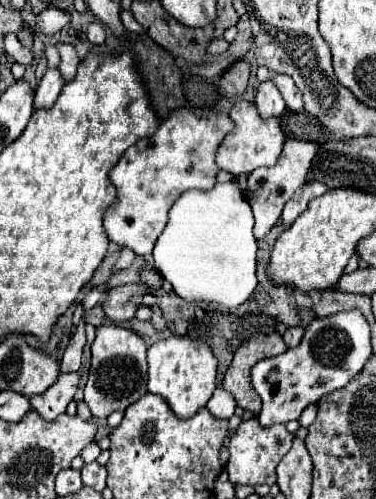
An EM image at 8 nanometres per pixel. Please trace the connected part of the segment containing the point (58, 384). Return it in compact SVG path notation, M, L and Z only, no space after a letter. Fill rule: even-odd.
M76 372L60 374L58 380L38 396L30 398L32 410L36 410L44 420L56 420L60 414L66 412L66 406L72 402L80 376Z

